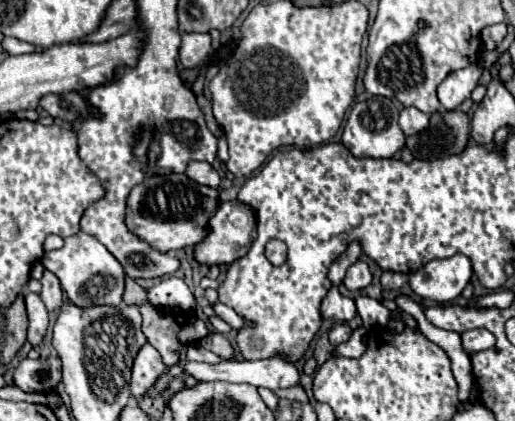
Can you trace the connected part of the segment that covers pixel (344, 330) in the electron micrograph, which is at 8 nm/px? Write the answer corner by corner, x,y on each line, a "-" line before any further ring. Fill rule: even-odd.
338,323
338,325
334,325
334,327
330,329
328,337
330,337
330,343
332,343
332,345
340,345
340,343
344,343
344,341
350,337
350,325
346,325
346,323

